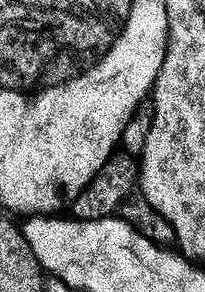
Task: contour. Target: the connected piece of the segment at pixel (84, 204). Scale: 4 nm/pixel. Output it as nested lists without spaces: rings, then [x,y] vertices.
[[[116,152],[73,199],[69,206],[70,216],[79,220],[123,219],[153,243],[174,246],[177,241],[174,227],[150,203],[141,199],[139,180],[138,160],[124,152]]]

